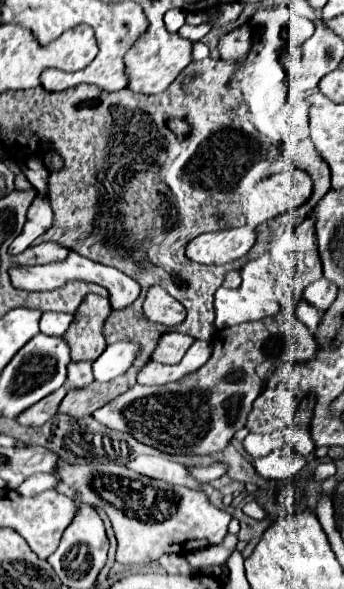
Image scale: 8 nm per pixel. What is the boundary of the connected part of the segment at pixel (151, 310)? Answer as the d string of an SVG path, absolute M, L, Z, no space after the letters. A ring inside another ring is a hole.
M158 285L149 288L143 310L148 320L166 326L176 326L186 316L186 310L172 296L168 296L162 286Z

